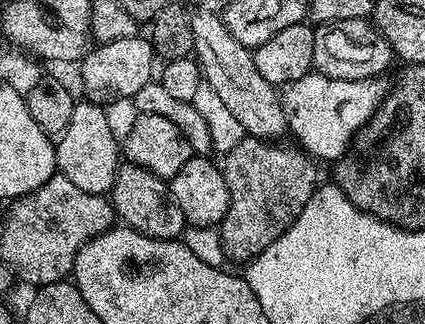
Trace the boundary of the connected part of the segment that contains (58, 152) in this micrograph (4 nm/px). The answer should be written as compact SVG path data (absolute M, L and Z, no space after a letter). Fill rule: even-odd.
M79 99L74 105L72 122L68 122L62 135L57 137L54 150L54 162L60 175L80 186L80 190L97 196L109 193L120 163L120 140L114 137L114 128L102 108L105 107L101 103Z

